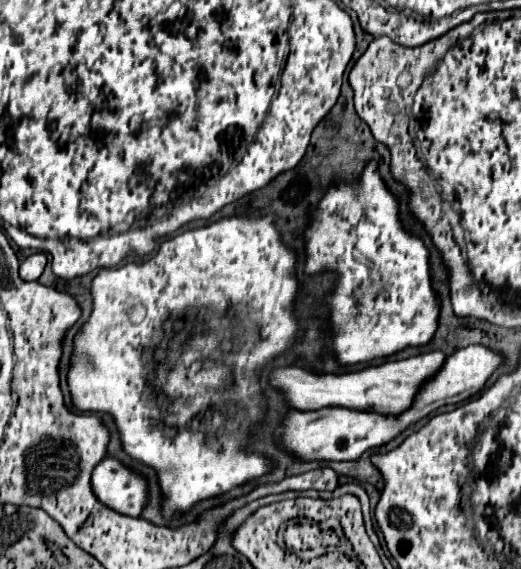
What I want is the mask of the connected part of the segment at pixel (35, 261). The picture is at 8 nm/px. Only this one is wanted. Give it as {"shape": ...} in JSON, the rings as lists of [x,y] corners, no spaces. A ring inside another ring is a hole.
{"shape":[[[32,254],[20,264],[20,278],[22,280],[38,280],[42,270],[46,266],[46,256],[44,254]]]}

